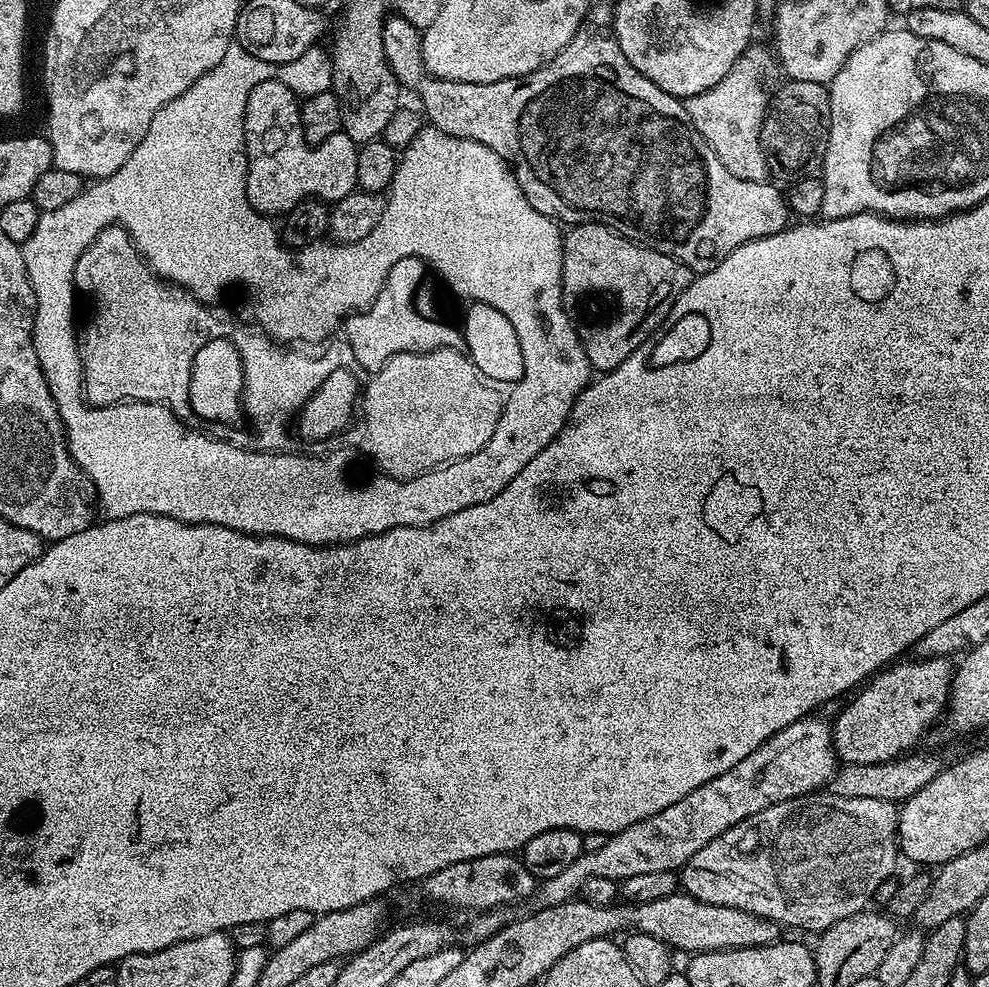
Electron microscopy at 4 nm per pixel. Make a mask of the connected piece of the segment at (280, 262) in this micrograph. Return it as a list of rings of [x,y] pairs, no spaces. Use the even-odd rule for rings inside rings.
[[[231,43],[226,54],[222,57],[222,62],[218,62],[218,66],[214,66],[212,70],[202,74],[202,78],[198,78],[198,82],[194,82],[194,86],[190,86],[190,90],[186,90],[186,94],[174,98],[174,102],[162,106],[162,110],[158,110],[158,114],[154,114],[154,122],[150,122],[150,130],[146,130],[146,138],[142,138],[142,142],[138,142],[134,154],[130,154],[130,158],[126,158],[126,162],[122,162],[122,166],[118,166],[118,170],[114,170],[114,174],[105,176],[103,180],[89,183],[83,192],[79,192],[72,201],[66,202],[66,206],[61,206],[59,210],[41,212],[34,234],[30,234],[30,238],[22,245],[26,258],[26,270],[30,274],[31,285],[34,286],[34,298],[36,299],[36,317],[34,318],[34,334],[32,335],[34,350],[38,354],[42,374],[50,386],[50,394],[58,406],[58,412],[64,423],[64,431],[68,437],[68,452],[74,458],[76,465],[86,473],[90,482],[96,487],[96,499],[99,507],[102,509],[103,515],[109,520],[117,520],[118,518],[126,518],[130,514],[145,512],[146,514],[169,516],[175,520],[181,520],[183,524],[217,524],[245,532],[251,536],[281,536],[294,542],[317,546],[339,546],[349,540],[361,540],[364,536],[380,534],[391,528],[421,528],[427,524],[438,522],[442,518],[450,518],[450,514],[458,514],[458,510],[466,510],[470,506],[490,502],[490,498],[494,498],[502,490],[506,490],[506,486],[510,486],[510,482],[520,473],[522,466],[526,466],[526,462],[530,462],[530,458],[537,456],[568,423],[568,416],[572,412],[572,407],[579,400],[580,393],[590,383],[586,350],[582,350],[582,342],[564,309],[564,299],[562,298],[562,250],[564,249],[564,242],[561,229],[556,229],[559,227],[557,221],[553,220],[552,217],[542,214],[538,210],[534,210],[534,206],[530,206],[526,194],[522,194],[522,190],[518,186],[516,173],[508,167],[508,163],[504,159],[498,154],[494,154],[494,150],[482,146],[482,142],[474,142],[466,138],[454,138],[450,134],[442,134],[442,130],[431,126],[421,127],[419,134],[414,138],[414,142],[410,142],[399,157],[396,173],[392,179],[392,187],[386,196],[382,222],[378,222],[378,226],[374,226],[374,230],[370,230],[370,234],[366,234],[366,238],[362,238],[358,242],[350,242],[349,244],[321,242],[293,250],[280,239],[277,225],[272,225],[275,223],[264,213],[253,210],[252,203],[248,201],[246,194],[246,174],[248,173],[248,155],[244,149],[246,98],[250,98],[250,90],[254,90],[254,86],[258,86],[258,82],[263,80],[278,79],[282,81],[286,86],[290,86],[290,90],[298,98],[329,91],[332,87],[332,64],[329,55],[325,49],[324,52],[322,49],[323,47],[314,46],[306,54],[302,54],[302,58],[299,60],[289,64],[271,64],[254,58],[254,54],[247,52],[240,43]],[[113,226],[125,228],[128,231],[128,235],[136,243],[137,250],[147,260],[148,265],[152,267],[157,276],[163,278],[173,276],[176,280],[182,280],[184,284],[189,284],[189,287],[196,288],[196,292],[200,292],[201,296],[216,296],[216,293],[227,293],[230,288],[240,287],[244,291],[244,300],[248,303],[248,312],[253,316],[251,319],[254,321],[255,327],[261,329],[273,340],[283,342],[288,346],[300,342],[296,340],[305,340],[308,343],[305,345],[308,346],[316,346],[319,340],[325,339],[324,341],[327,341],[333,335],[331,332],[335,328],[337,331],[349,316],[363,312],[364,309],[372,305],[374,298],[378,298],[378,290],[382,290],[382,286],[386,282],[386,274],[390,274],[390,266],[394,266],[394,262],[399,262],[402,258],[416,256],[419,260],[424,261],[431,271],[433,268],[458,295],[465,296],[466,301],[488,303],[500,310],[502,314],[506,314],[507,321],[514,326],[522,346],[522,355],[525,358],[525,376],[516,384],[511,385],[504,401],[502,418],[498,422],[490,442],[486,442],[481,452],[475,452],[461,460],[453,460],[452,463],[444,465],[443,468],[435,468],[409,480],[395,480],[392,476],[383,474],[375,474],[376,476],[370,477],[369,480],[356,480],[355,466],[340,452],[332,452],[329,456],[295,456],[295,451],[292,450],[262,452],[237,448],[236,445],[228,444],[225,440],[220,444],[215,444],[212,440],[204,440],[201,435],[197,437],[193,432],[184,432],[184,429],[180,428],[180,424],[177,424],[176,420],[169,416],[166,404],[150,404],[147,400],[134,400],[123,404],[93,406],[88,403],[84,394],[84,366],[81,353],[78,351],[78,324],[76,328],[76,320],[72,317],[72,307],[75,306],[76,299],[78,299],[78,293],[74,287],[76,263],[80,255],[88,249],[90,242],[94,242],[94,238],[99,232],[103,228]]]

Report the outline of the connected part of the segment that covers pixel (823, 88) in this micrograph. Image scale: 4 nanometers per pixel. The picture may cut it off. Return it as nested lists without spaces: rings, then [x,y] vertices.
[[[785,79],[780,89],[775,89],[771,97],[768,113],[762,122],[760,141],[769,165],[780,172],[785,172],[788,178],[799,178],[815,173],[824,163],[824,151],[828,145],[828,127],[830,126],[830,98],[828,85],[818,82],[798,82]]]

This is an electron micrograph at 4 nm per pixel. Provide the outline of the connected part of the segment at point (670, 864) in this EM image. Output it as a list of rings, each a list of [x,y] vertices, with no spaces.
[[[809,714],[803,720],[786,726],[786,730],[778,730],[778,734],[762,742],[758,750],[746,754],[746,758],[742,758],[738,766],[730,766],[726,774],[718,774],[718,778],[710,778],[710,782],[690,790],[690,794],[686,794],[686,798],[682,798],[679,802],[674,802],[674,806],[666,806],[666,810],[658,810],[658,814],[650,814],[650,818],[642,818],[642,822],[626,826],[626,830],[611,833],[606,843],[598,850],[583,851],[576,861],[566,867],[566,870],[562,870],[556,877],[545,879],[535,889],[535,907],[558,906],[573,899],[579,893],[582,882],[586,882],[586,878],[610,878],[619,882],[633,877],[634,874],[654,871],[676,872],[683,869],[684,863],[694,858],[694,854],[698,854],[702,846],[714,842],[714,838],[718,838],[738,822],[766,810],[766,806],[774,806],[783,800],[799,800],[823,789],[820,787],[823,784],[825,787],[835,776],[838,761],[832,745],[832,724],[829,721],[815,720],[816,718],[815,715]]]

